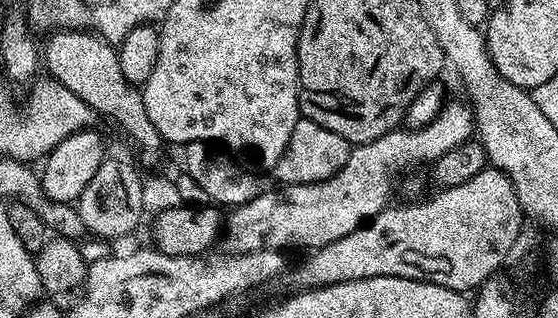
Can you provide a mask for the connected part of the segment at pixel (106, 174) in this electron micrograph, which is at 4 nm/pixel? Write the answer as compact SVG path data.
M114 156L108 157L101 168L97 168L97 176L89 180L85 192L81 192L77 209L83 221L83 229L88 235L102 240L123 238L138 224L139 217L144 217L141 202L144 179L139 176L140 171L132 166L127 162L118 162Z

